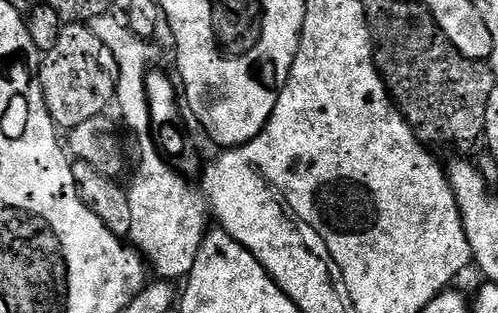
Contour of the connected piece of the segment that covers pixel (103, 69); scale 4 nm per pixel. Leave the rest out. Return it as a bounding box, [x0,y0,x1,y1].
[40,23,116,131]

